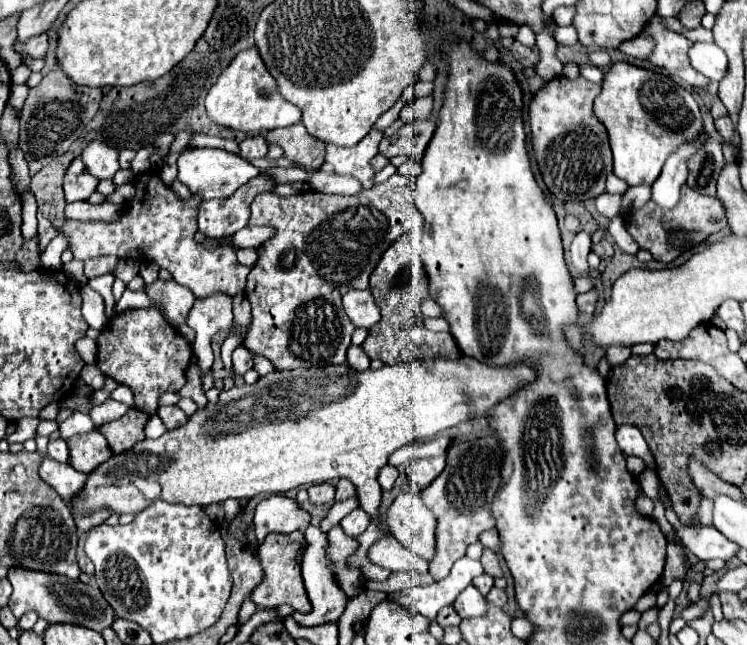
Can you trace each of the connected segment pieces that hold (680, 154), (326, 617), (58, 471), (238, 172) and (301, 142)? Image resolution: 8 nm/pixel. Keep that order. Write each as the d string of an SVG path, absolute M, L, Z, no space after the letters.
M698 137L694 141L686 141L686 145L680 145L676 153L672 153L658 177L652 185L652 199L662 209L672 209L680 201L680 187L686 183L688 177L688 159L704 145L704 137Z
M310 525L304 531L304 537L306 537L306 547L304 547L304 553L302 553L302 575L304 575L304 581L306 581L308 597L312 601L312 611L304 614L295 611L292 617L302 627L316 627L316 625L338 621L338 617L346 609L348 597L342 593L342 589L338 589L338 585L334 585L334 581L330 581L330 575L326 573L326 565L322 565L322 549L326 549L328 537L320 531L320 527L314 527L314 525Z
M45 436L36 437L38 443L38 451L42 453L42 467L40 467L40 477L56 491L60 493L60 497L66 503L72 503L84 489L86 485L86 477L84 473L78 473L70 463L66 465L58 465L56 461L50 461L46 457L46 445L49 443L49 438Z
M202 147L202 149L192 149L192 151L184 151L178 157L178 179L194 193L200 195L204 201L206 199L224 199L234 195L234 191L242 185L246 185L252 177L256 177L260 171L250 165L246 159L228 153L224 149L210 149L210 147Z
M302 123L270 131L268 143L278 143L284 149L284 155L296 159L304 169L320 169L326 155L326 145L320 139L308 135Z

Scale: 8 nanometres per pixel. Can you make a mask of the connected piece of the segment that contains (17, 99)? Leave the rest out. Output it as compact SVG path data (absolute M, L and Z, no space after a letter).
M12 85L12 93L10 93L10 99L8 99L8 105L16 111L16 115L22 113L22 105L24 105L24 99L28 95L28 87L26 85Z

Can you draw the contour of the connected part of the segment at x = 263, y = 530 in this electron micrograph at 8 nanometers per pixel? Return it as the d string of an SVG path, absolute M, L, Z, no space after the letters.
M272 495L262 499L254 513L254 527L256 527L256 541L258 547L268 533L290 533L290 531L304 531L310 525L310 513L302 511L294 499L286 495Z

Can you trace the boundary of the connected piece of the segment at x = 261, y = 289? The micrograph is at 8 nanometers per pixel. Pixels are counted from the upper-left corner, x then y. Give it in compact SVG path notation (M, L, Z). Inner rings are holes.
M396 171L388 181L374 185L368 191L360 191L358 195L326 195L326 193L318 193L318 191L306 191L306 193L298 193L292 197L282 197L276 193L262 193L254 199L252 203L252 217L250 217L250 225L270 225L276 227L278 233L262 243L260 251L258 251L258 263L252 267L250 275L248 275L248 287L246 287L246 297L252 305L252 323L250 323L250 331L246 333L246 341L244 345L250 351L256 351L260 355L264 355L266 359L272 361L272 365L276 369L298 369L298 367L326 367L326 365L344 365L346 363L346 349L350 345L350 337L354 331L354 325L350 323L350 319L346 317L344 309L342 309L342 295L348 291L348 281L350 281L350 289L364 289L368 287L368 277L372 275L374 267L378 265L380 257L384 255L384 251L404 233L408 233L412 229L414 221L422 221L422 215L418 211L418 207L414 205L414 197L412 197L412 181L402 175L400 171Z

